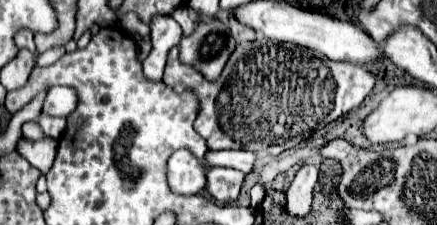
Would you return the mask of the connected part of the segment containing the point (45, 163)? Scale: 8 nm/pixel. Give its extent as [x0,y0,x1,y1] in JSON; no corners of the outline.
[18,139,58,175]

